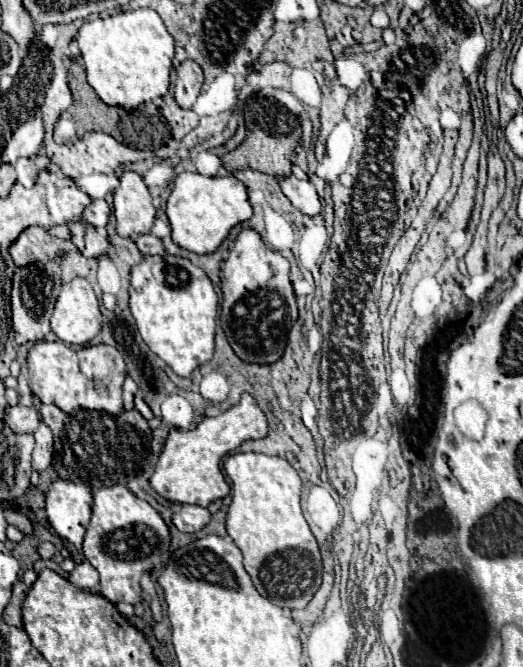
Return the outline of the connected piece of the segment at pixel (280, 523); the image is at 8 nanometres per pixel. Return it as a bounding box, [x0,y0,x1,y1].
[224,453,322,609]

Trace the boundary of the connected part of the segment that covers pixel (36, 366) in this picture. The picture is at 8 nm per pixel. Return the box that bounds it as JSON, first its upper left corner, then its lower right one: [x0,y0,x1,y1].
[28,343,126,415]

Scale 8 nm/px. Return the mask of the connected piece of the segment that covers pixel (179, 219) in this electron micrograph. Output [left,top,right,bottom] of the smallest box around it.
[166,173,252,255]

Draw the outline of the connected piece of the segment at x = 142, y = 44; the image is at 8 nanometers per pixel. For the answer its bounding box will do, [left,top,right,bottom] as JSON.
[76,9,174,109]

